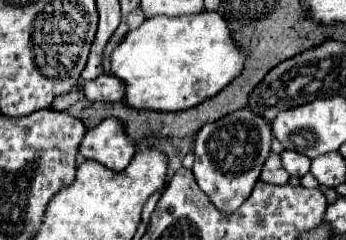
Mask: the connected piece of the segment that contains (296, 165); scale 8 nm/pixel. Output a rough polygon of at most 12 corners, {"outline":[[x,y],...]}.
{"outline":[[282,151],[290,175],[306,175],[310,159],[296,151]]}

